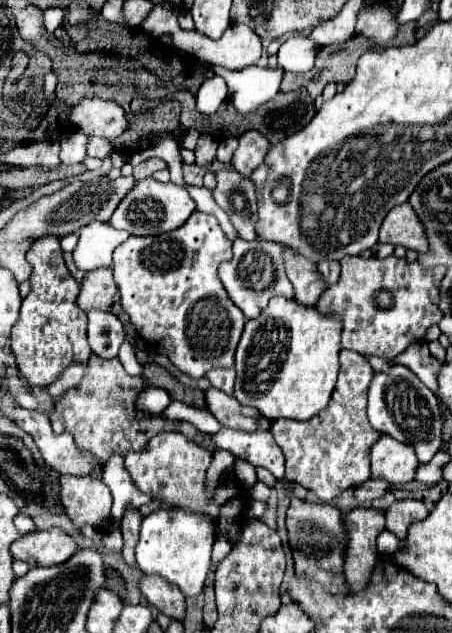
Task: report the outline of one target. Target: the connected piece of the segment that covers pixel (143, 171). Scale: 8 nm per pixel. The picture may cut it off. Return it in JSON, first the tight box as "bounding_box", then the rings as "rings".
{"bounding_box":[133,157,167,179],"rings":[[[151,157],[151,159],[139,163],[139,165],[133,169],[133,177],[135,177],[135,179],[145,179],[145,177],[151,177],[155,171],[165,169],[165,167],[167,167],[167,165],[165,165],[161,159]]]}

